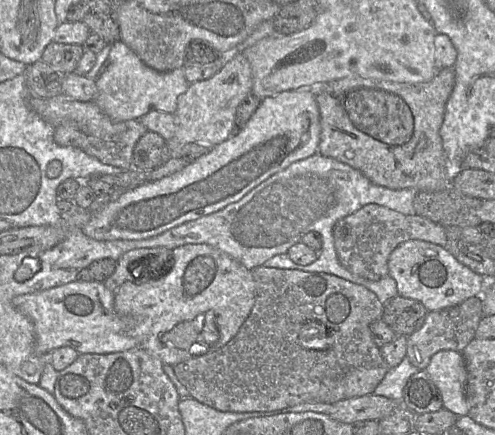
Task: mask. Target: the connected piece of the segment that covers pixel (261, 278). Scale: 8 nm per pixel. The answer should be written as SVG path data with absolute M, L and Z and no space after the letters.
M262 265L253 268L251 273L255 284L255 302L238 333L222 348L173 366L178 380L186 387L193 399L222 412L259 412L274 411L302 403L334 404L346 399L373 394L377 385L391 369L383 359L380 348L373 341L370 330L371 324L382 318L384 305L373 292L364 286L323 272L269 268Z

